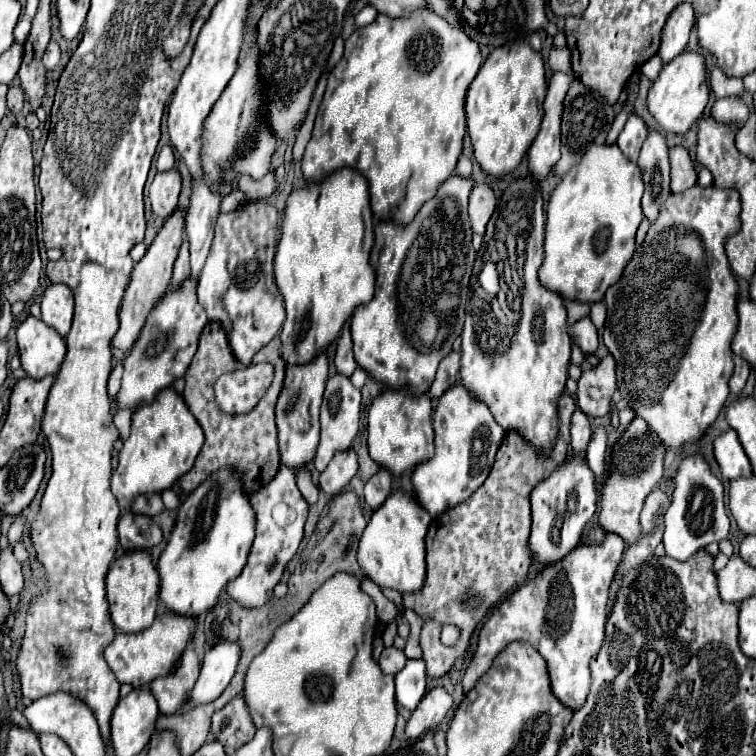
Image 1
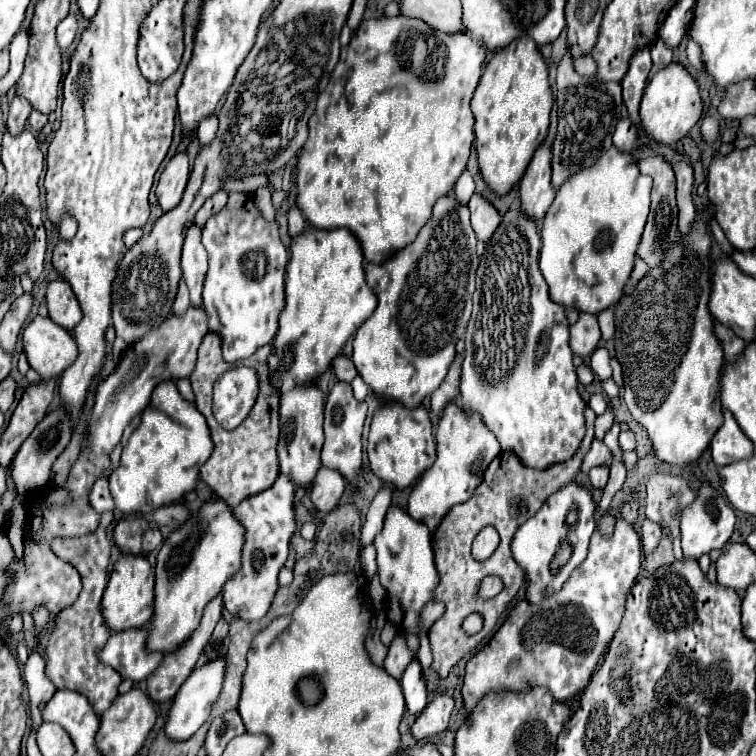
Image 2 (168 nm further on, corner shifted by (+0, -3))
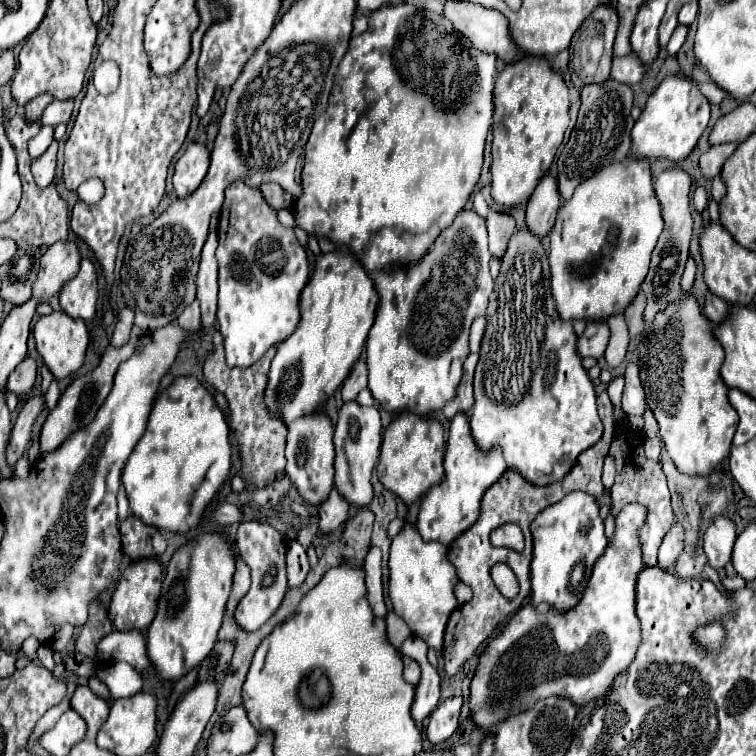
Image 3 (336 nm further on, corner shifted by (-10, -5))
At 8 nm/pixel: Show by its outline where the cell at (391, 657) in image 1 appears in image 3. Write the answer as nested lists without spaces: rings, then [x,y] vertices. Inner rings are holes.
[[[404,656],[402,660],[404,660],[404,680],[410,682],[412,686],[416,686],[418,680],[420,680],[420,666],[418,666],[418,662],[414,662],[408,656]]]

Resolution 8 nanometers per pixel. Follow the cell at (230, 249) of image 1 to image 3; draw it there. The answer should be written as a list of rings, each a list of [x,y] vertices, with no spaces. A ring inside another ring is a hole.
[[[242,180],[232,182],[226,190],[226,202],[220,210],[218,242],[218,328],[224,336],[226,362],[232,368],[248,368],[258,362],[270,346],[280,344],[296,330],[300,322],[300,294],[310,278],[308,254],[298,244],[294,230],[278,222],[278,212],[266,202],[260,188],[246,186]]]

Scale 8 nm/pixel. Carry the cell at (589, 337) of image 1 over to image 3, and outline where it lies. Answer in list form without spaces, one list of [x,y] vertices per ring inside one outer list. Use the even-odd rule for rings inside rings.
[[[606,320],[588,322],[584,334],[578,338],[578,344],[576,344],[578,354],[582,358],[586,358],[586,356],[602,358],[604,350],[606,350],[606,344],[608,344],[608,338],[610,338],[610,330],[608,330]]]

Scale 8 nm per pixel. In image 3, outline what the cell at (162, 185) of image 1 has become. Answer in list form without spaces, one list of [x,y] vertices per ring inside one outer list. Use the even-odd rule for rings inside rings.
[[[200,142],[188,144],[186,152],[178,158],[174,166],[174,190],[178,198],[188,196],[200,186],[202,178],[208,172],[208,164],[210,164],[210,150]]]

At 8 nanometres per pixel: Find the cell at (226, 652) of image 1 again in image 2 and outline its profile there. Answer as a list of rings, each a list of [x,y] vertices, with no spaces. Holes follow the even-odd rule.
[[[218,658],[218,660],[212,660],[212,662],[204,664],[202,668],[196,668],[186,678],[186,682],[180,686],[178,694],[174,696],[174,702],[172,702],[168,720],[166,720],[166,728],[164,730],[166,730],[168,738],[172,738],[172,740],[186,740],[186,738],[190,738],[206,722],[212,704],[216,702],[216,698],[222,692],[224,674],[226,674],[226,660]]]

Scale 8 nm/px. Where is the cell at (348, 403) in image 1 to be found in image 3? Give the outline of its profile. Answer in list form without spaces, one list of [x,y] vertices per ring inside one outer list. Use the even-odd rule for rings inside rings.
[[[346,402],[338,410],[338,422],[334,432],[336,446],[336,490],[340,496],[354,506],[368,506],[372,502],[372,470],[378,460],[378,450],[382,444],[382,422],[376,406],[360,406],[356,402]]]

